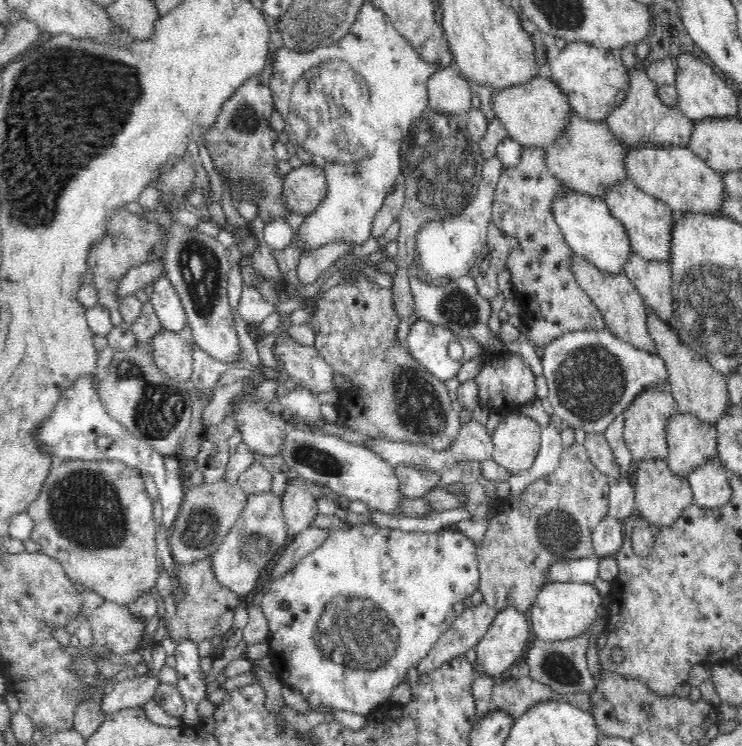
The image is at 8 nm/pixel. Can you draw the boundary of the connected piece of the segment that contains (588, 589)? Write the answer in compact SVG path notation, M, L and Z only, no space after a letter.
M546 582L527 615L538 639L547 642L574 639L589 633L590 625L599 618L598 608L602 606L602 599L591 583Z

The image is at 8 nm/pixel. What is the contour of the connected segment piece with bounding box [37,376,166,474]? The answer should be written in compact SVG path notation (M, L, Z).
M89 376L78 378L76 386L66 390L64 396L57 400L53 411L42 424L37 440L42 449L46 449L56 461L122 461L126 466L140 469L144 474L156 474L160 467L164 470L166 456L115 422L103 407Z

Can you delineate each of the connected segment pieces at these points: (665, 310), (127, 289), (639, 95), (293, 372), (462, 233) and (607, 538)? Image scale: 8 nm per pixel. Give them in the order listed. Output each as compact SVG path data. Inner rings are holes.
M631 252L623 272L633 282L647 308L652 308L656 316L670 322L673 316L672 271L668 261L650 261Z
M163 256L158 257L146 265L133 266L120 280L118 295L120 301L128 294L134 294L152 285L158 278L167 277L163 264Z
M637 65L628 71L630 89L622 104L618 105L605 118L608 128L628 150L647 149L648 145L660 145L661 149L672 149L675 146L687 147L694 128L693 121L680 112L680 108L664 105L656 85L650 80L645 68Z
M289 337L271 349L293 382L308 387L315 395L332 390L333 370L315 347L300 345Z
M496 156L484 164L481 171L480 186L477 187L476 198L456 214L455 218L448 221L431 222L424 224L418 234L416 234L415 251L417 252L420 266L425 270L429 279L438 282L445 280L456 280L460 276L468 275L470 268L479 262L479 252L486 244L487 228L492 218L492 202L494 200L494 190L496 182L502 172L502 163Z
M605 516L594 528L592 540L597 557L613 557L624 544L623 522Z

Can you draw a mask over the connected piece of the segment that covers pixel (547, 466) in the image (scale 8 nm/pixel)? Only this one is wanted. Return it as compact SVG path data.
M554 424L546 425L541 428L541 444L530 469L522 474L524 478L536 480L550 474L560 462L560 457L564 449L561 440L560 430Z

